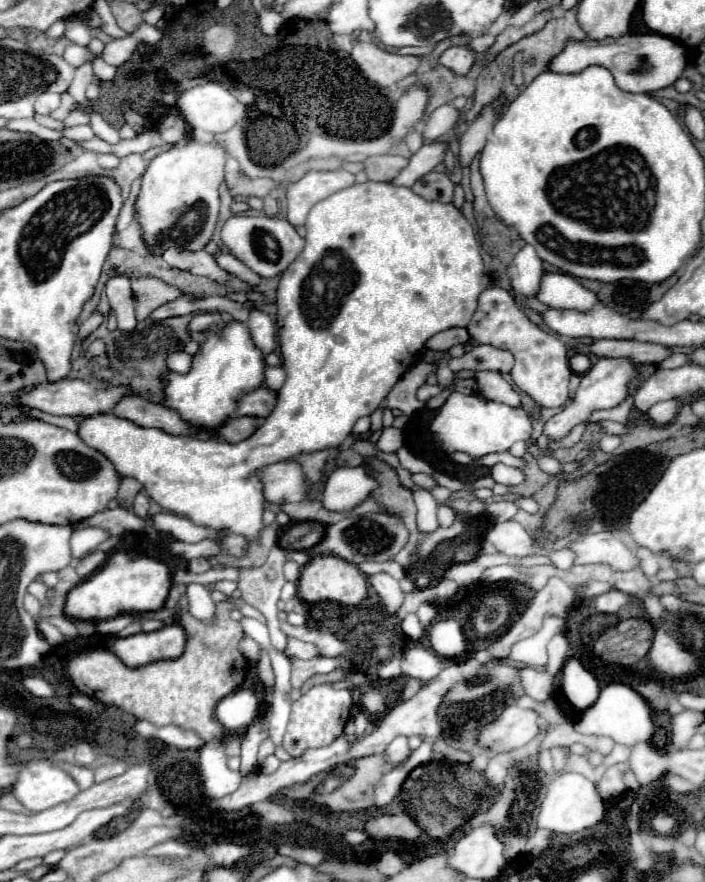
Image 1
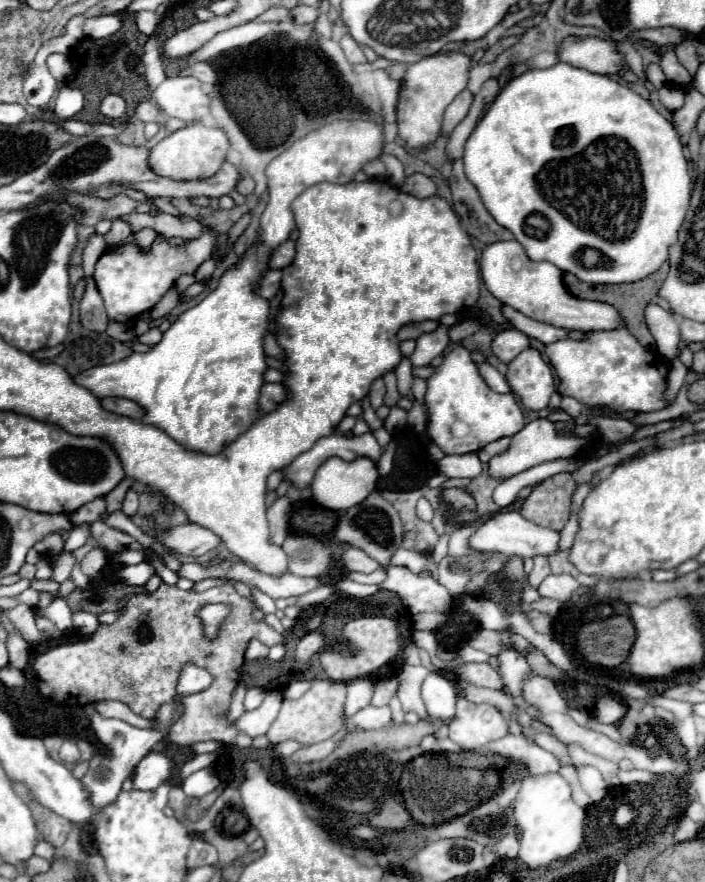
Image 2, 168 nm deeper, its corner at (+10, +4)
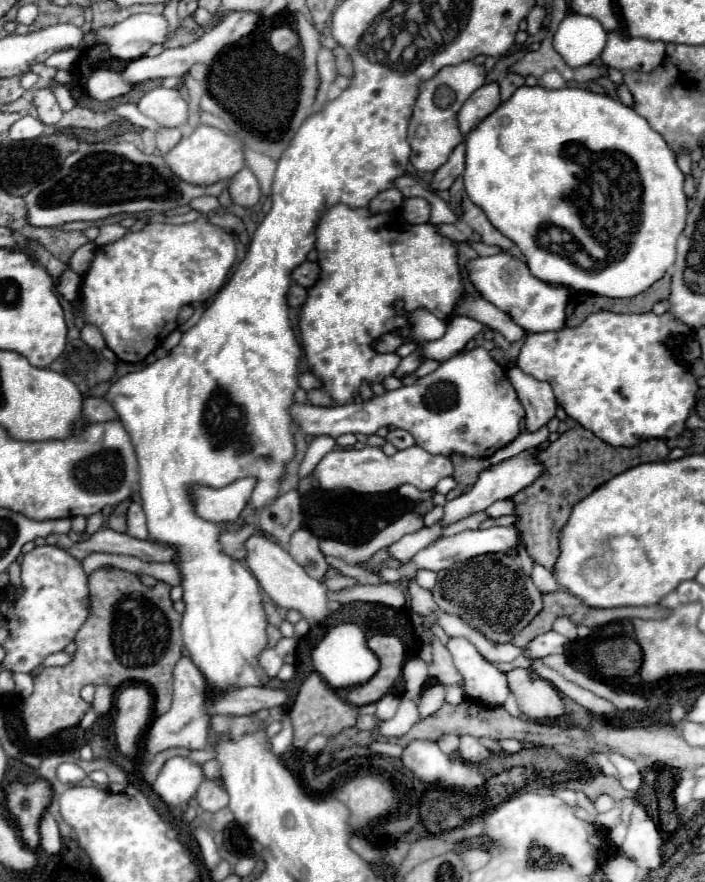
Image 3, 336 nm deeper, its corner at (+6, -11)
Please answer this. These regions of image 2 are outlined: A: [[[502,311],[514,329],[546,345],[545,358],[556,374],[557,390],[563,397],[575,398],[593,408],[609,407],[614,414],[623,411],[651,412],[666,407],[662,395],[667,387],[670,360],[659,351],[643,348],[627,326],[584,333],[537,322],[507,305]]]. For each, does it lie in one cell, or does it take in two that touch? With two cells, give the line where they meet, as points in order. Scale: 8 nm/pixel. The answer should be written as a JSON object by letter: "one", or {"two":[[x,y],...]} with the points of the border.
{"A":{"two":[[586,333],[586,337],[583,339],[558,339],[546,345]]}}

